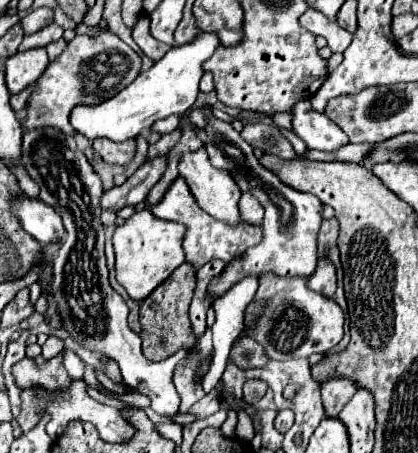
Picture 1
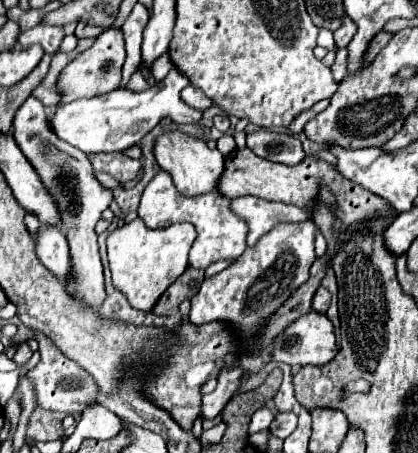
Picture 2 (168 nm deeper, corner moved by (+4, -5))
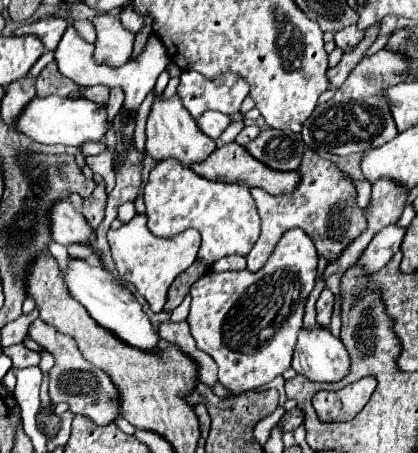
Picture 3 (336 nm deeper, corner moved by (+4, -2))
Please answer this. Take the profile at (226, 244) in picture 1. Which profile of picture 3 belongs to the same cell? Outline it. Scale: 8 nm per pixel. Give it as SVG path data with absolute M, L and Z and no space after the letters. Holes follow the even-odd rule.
M177 159L159 161L145 183L147 227L155 237L170 238L189 227L201 233L199 259L213 265L225 255L247 255L259 239L259 215L245 185L207 181Z

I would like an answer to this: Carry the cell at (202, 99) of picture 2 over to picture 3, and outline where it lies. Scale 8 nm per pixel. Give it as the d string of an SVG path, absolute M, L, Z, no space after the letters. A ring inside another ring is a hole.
M183 71L177 93L191 117L199 119L205 111L221 111L225 115L241 113L249 85L235 73L221 73L215 79L207 79L197 71Z

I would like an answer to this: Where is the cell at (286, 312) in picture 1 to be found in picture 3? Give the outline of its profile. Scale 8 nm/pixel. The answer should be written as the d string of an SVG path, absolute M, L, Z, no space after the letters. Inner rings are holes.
M317 327L299 333L291 367L311 381L337 383L349 373L351 361L341 339L333 337L329 329Z

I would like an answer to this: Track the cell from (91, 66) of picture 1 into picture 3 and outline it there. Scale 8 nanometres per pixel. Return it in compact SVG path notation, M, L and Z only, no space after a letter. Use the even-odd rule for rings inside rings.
M109 13L97 15L93 19L93 25L97 29L97 43L95 43L97 63L105 63L111 67L127 63L133 51L135 35L121 25L119 17Z

